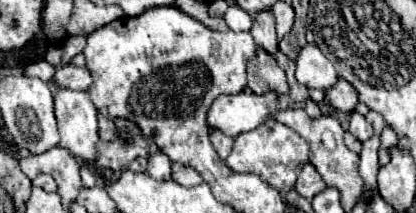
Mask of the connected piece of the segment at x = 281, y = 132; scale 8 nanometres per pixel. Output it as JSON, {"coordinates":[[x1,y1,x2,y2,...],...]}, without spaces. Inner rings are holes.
{"coordinates":[[267,119,257,129,237,135,233,151,227,157,227,165,233,171,259,175,261,179,267,181,267,185,271,185,273,189,279,189,281,193,287,193,289,189,293,189,297,175,307,161,309,161,309,145,305,143,305,139,297,131,293,131,291,127,275,119]]}

